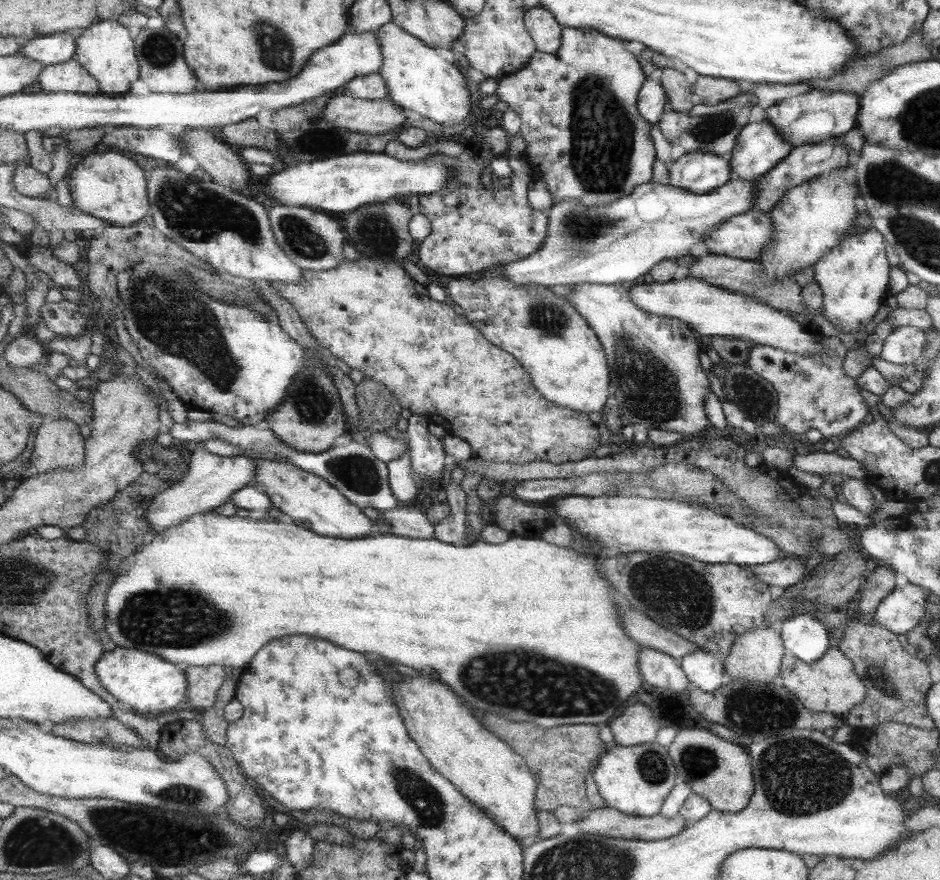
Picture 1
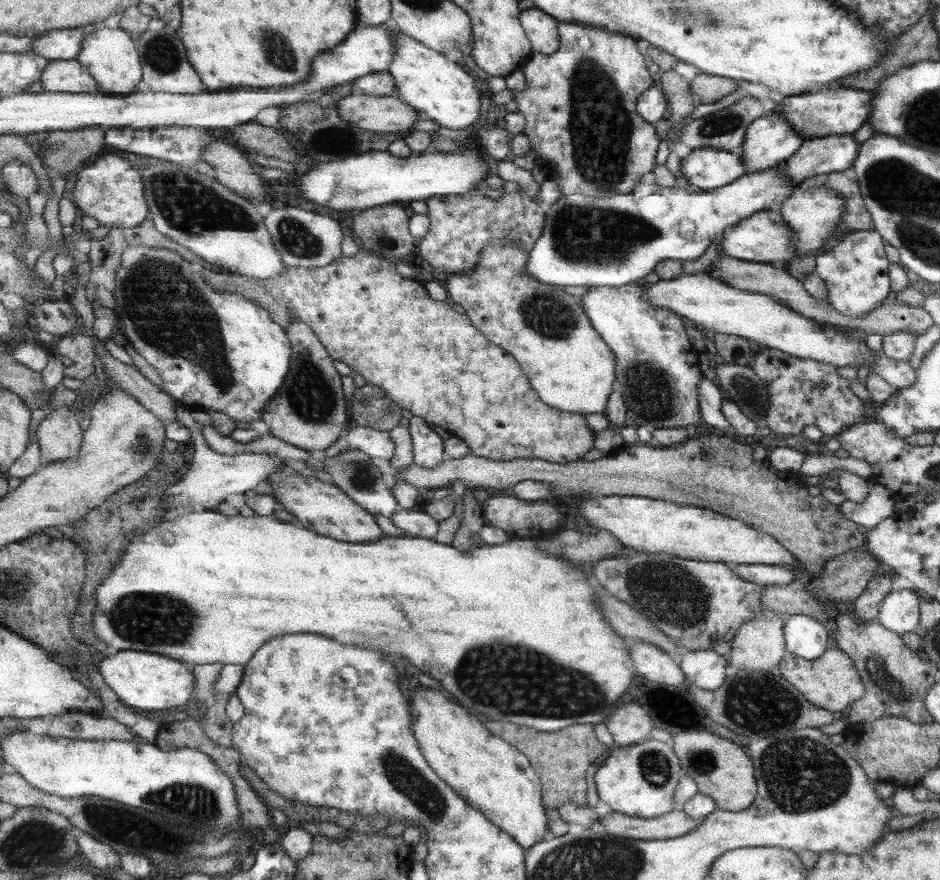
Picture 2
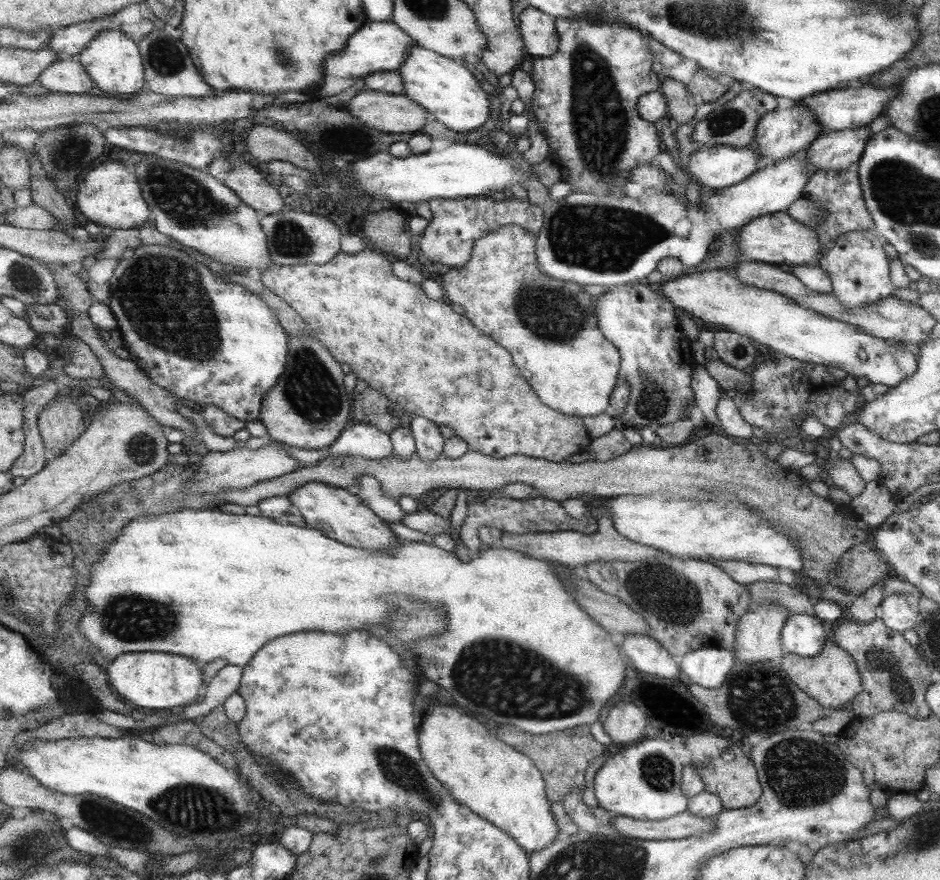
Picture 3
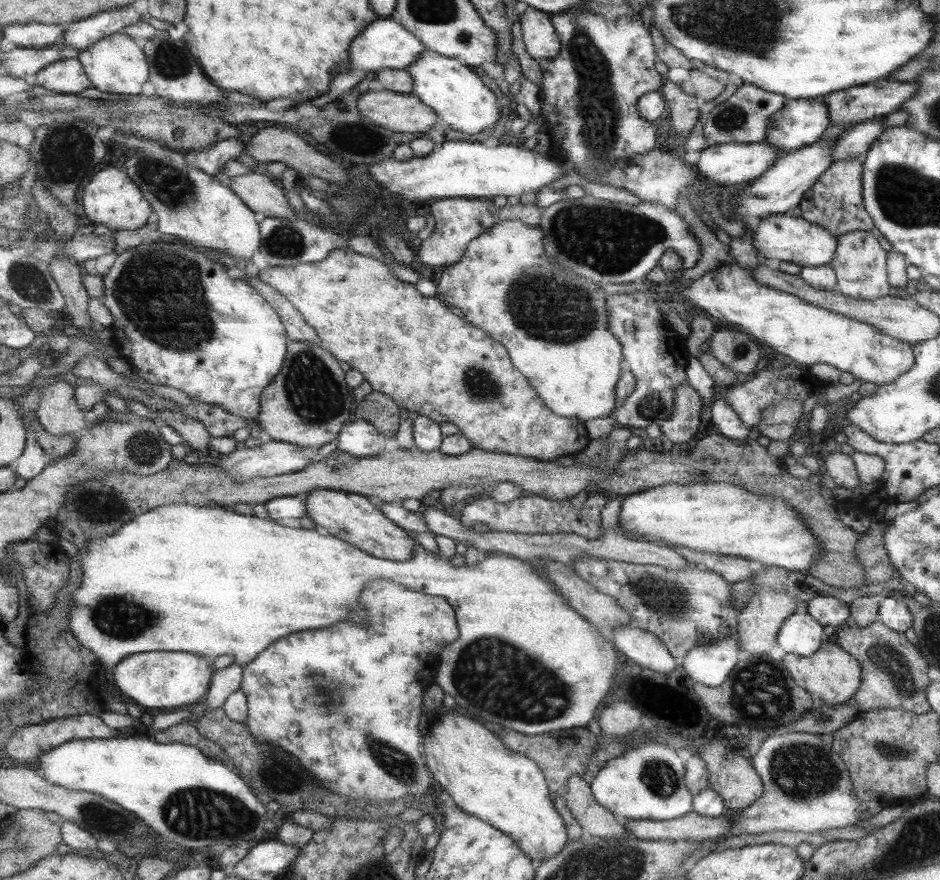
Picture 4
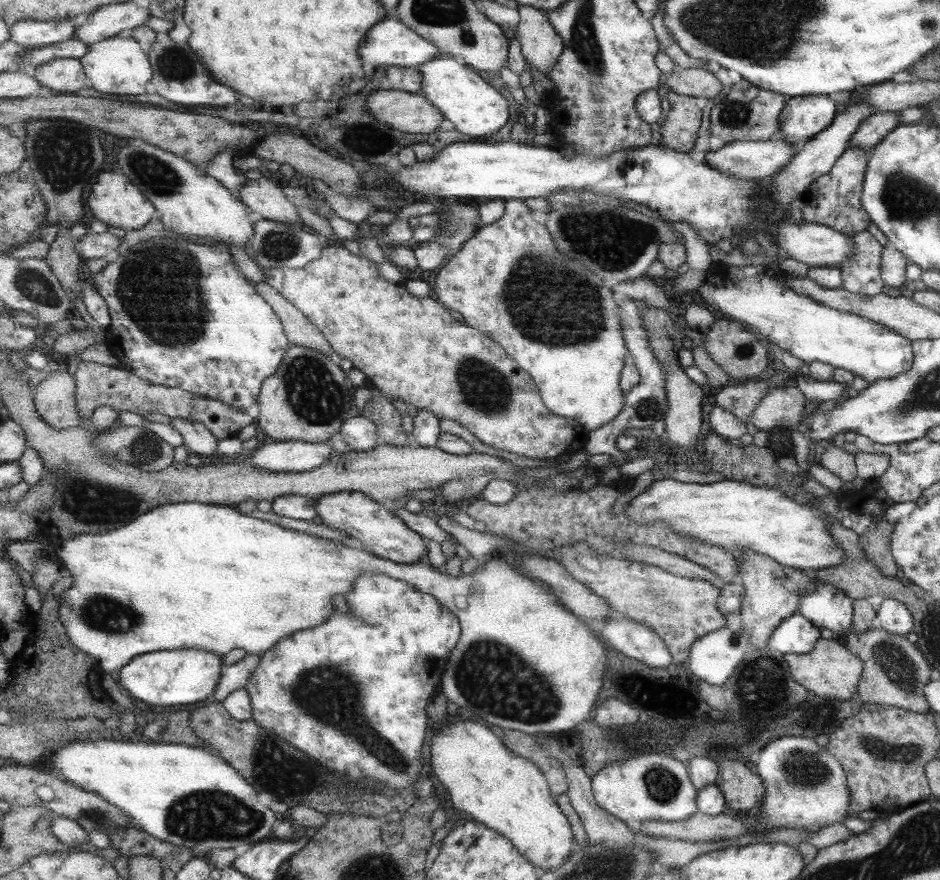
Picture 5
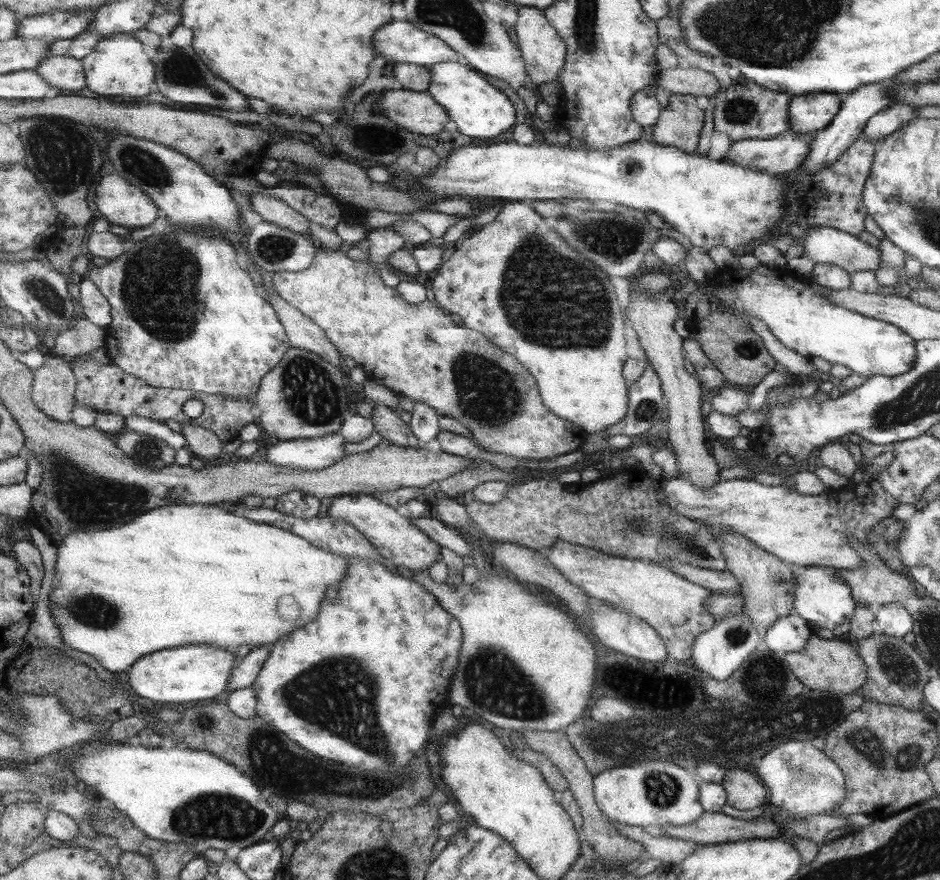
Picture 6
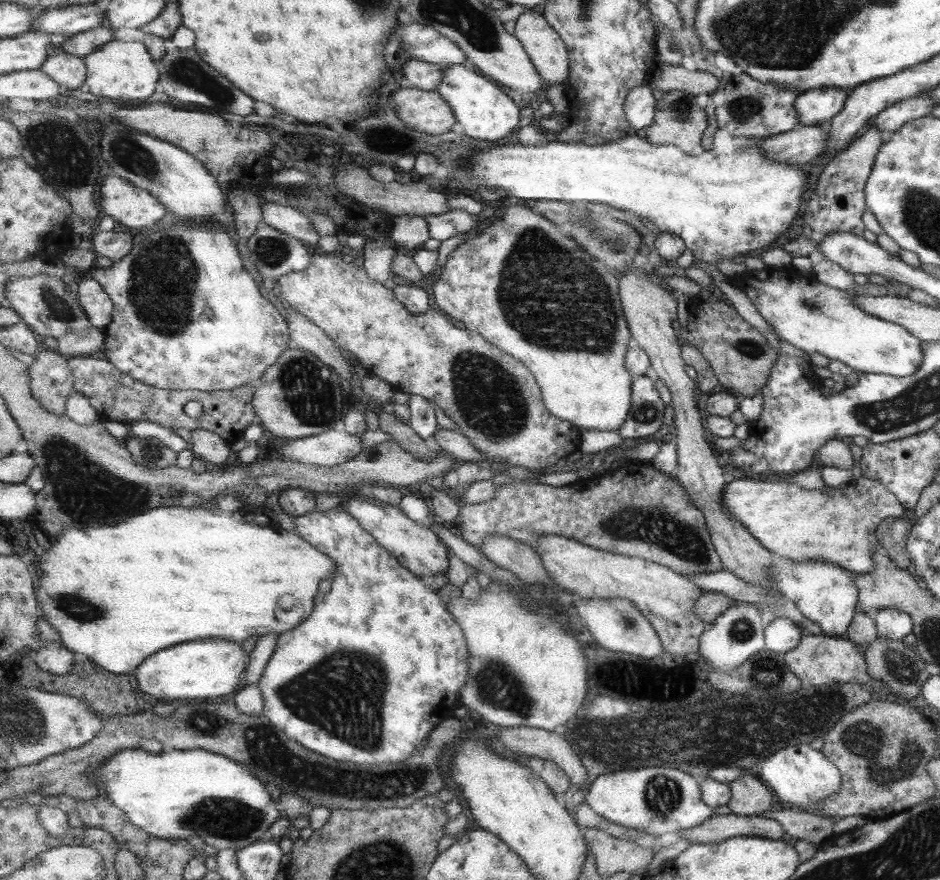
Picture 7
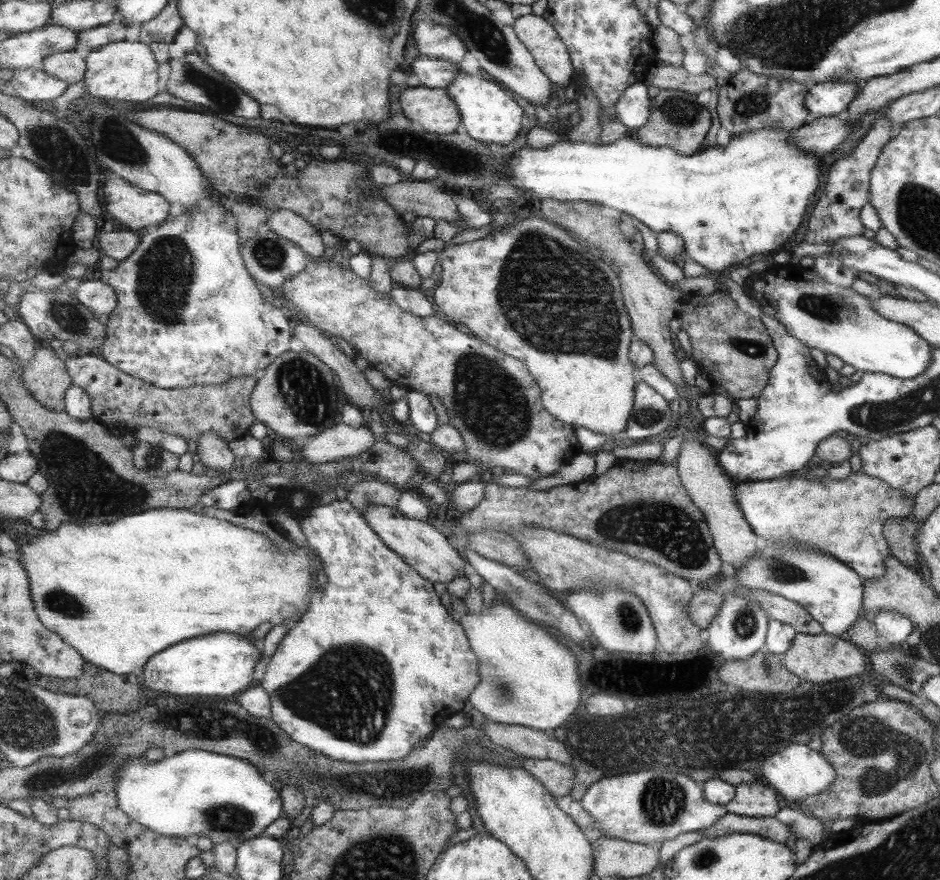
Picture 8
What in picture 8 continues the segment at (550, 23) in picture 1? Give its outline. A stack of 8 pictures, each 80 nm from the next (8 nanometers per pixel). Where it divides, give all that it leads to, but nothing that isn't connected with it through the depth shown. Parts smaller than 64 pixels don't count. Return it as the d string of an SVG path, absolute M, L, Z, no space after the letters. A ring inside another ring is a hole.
M532 13L517 17L512 29L519 42L530 52L539 70L559 87L574 82L574 72L568 49L549 22Z

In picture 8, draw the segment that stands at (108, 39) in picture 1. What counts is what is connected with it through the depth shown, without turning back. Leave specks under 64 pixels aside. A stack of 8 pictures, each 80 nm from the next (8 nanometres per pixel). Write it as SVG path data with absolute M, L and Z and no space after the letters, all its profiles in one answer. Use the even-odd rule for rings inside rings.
M117 41L97 50L86 53L88 72L85 86L95 99L101 99L116 105L122 102L145 102L159 94L159 62L156 54L147 43L139 41Z

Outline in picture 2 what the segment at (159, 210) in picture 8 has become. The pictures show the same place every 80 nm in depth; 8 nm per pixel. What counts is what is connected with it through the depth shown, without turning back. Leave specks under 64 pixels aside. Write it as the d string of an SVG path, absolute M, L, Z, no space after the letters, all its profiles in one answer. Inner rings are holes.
M109 154L98 158L93 166L84 166L76 176L72 194L77 210L82 215L99 220L103 227L134 228L151 218L143 176L129 160Z

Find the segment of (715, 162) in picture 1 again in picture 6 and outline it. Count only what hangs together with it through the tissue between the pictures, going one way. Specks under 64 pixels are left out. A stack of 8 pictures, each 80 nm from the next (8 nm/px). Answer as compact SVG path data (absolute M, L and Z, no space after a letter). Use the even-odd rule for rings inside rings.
M787 128L773 138L732 141L721 159L741 168L783 174L798 168L808 151L808 142L812 136Z

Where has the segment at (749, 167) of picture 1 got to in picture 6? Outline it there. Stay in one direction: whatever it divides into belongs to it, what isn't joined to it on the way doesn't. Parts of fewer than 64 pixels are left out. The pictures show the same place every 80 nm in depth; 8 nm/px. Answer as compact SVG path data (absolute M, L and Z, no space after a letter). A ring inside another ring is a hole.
M807 93L791 96L788 102L788 128L799 134L814 134L831 124L840 110L835 94Z

